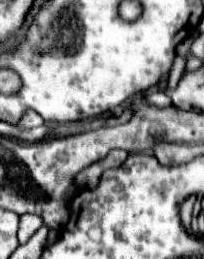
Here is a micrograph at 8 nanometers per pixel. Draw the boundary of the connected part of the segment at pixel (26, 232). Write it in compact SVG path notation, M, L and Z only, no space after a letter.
M22 215L20 217L20 231L18 231L20 243L26 243L40 227L42 227L42 219L38 215Z

